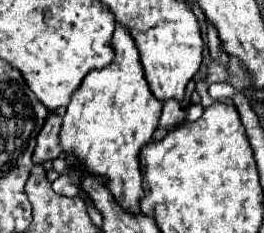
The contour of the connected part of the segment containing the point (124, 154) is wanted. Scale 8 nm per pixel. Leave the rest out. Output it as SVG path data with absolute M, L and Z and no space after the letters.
M116 25L112 47L116 51L114 61L104 69L90 71L72 95L62 119L60 143L66 159L72 157L72 161L68 161L68 177L72 185L78 187L78 195L88 205L94 203L82 189L82 177L92 175L104 179L106 189L114 195L122 209L132 215L140 215L140 199L144 193L140 151L152 141L152 135L158 129L162 105L150 93L150 89L146 89L146 79L142 77L142 65L138 61L138 49L122 25Z

